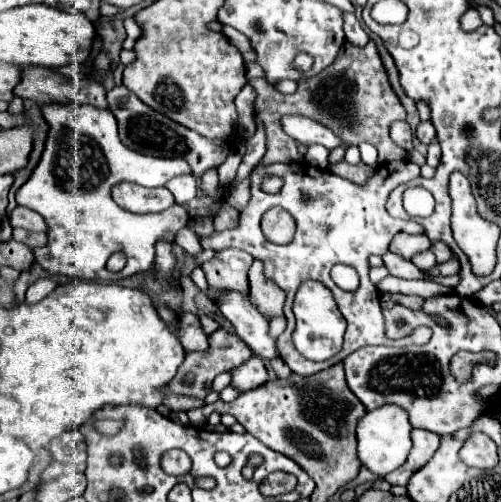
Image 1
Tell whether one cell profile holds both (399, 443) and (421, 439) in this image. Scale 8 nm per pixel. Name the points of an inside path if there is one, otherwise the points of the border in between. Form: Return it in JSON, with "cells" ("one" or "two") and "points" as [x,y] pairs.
{"cells":"two","points":[[383,478],[386,474],[402,466],[406,461],[412,449],[410,432],[413,429]]}

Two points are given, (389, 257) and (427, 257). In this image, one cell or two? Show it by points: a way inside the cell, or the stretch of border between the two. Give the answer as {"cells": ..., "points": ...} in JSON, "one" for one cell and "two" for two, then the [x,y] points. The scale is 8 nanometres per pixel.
{"cells":"two","points":[[411,260],[418,268],[426,272]]}

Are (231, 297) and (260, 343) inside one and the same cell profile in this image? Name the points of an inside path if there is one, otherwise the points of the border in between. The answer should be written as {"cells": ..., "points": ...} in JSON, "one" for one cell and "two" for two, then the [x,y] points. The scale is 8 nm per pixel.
{"cells":"one","points":[[258,333]]}

